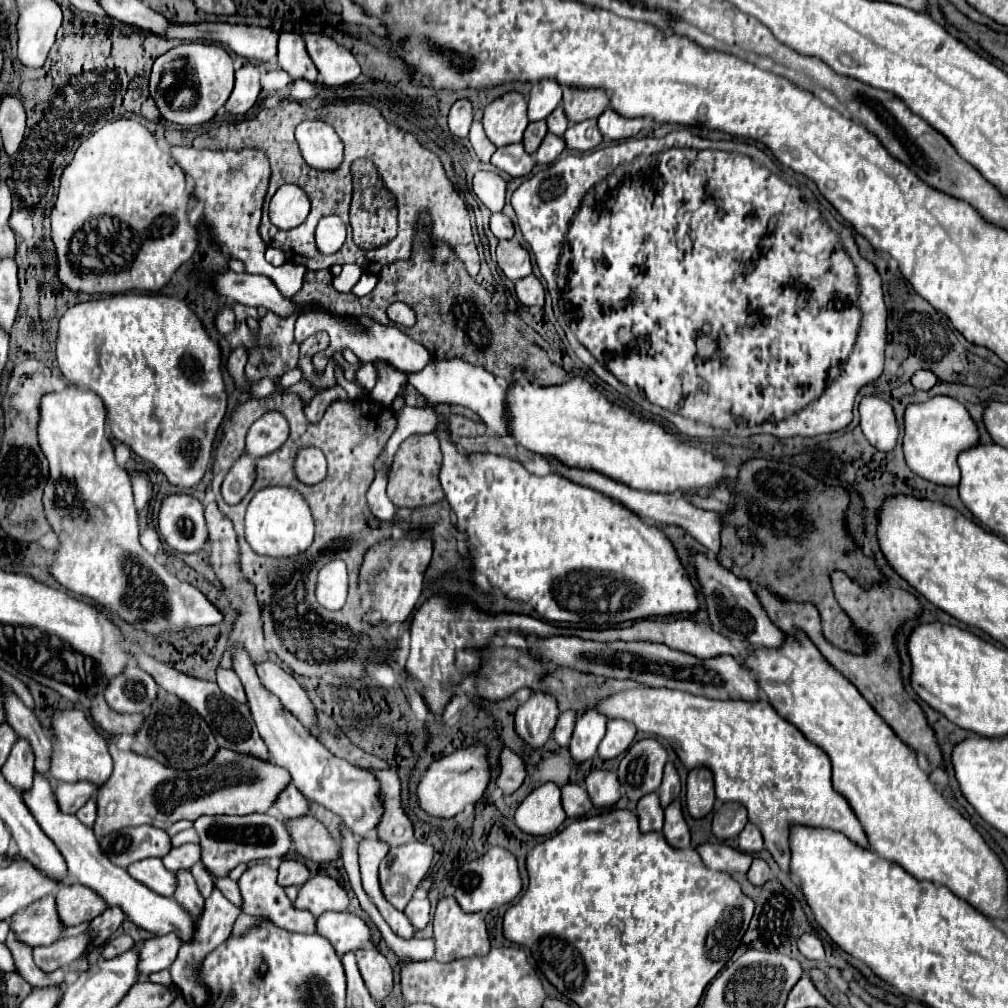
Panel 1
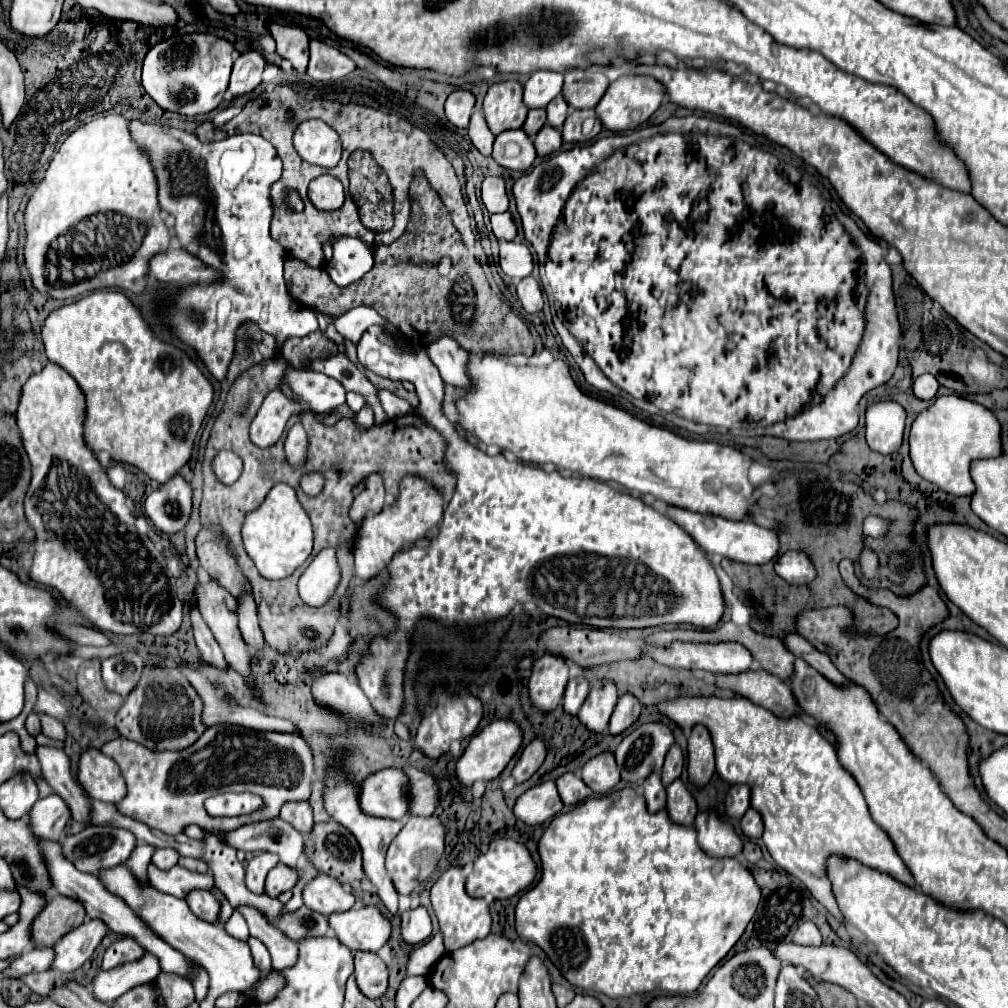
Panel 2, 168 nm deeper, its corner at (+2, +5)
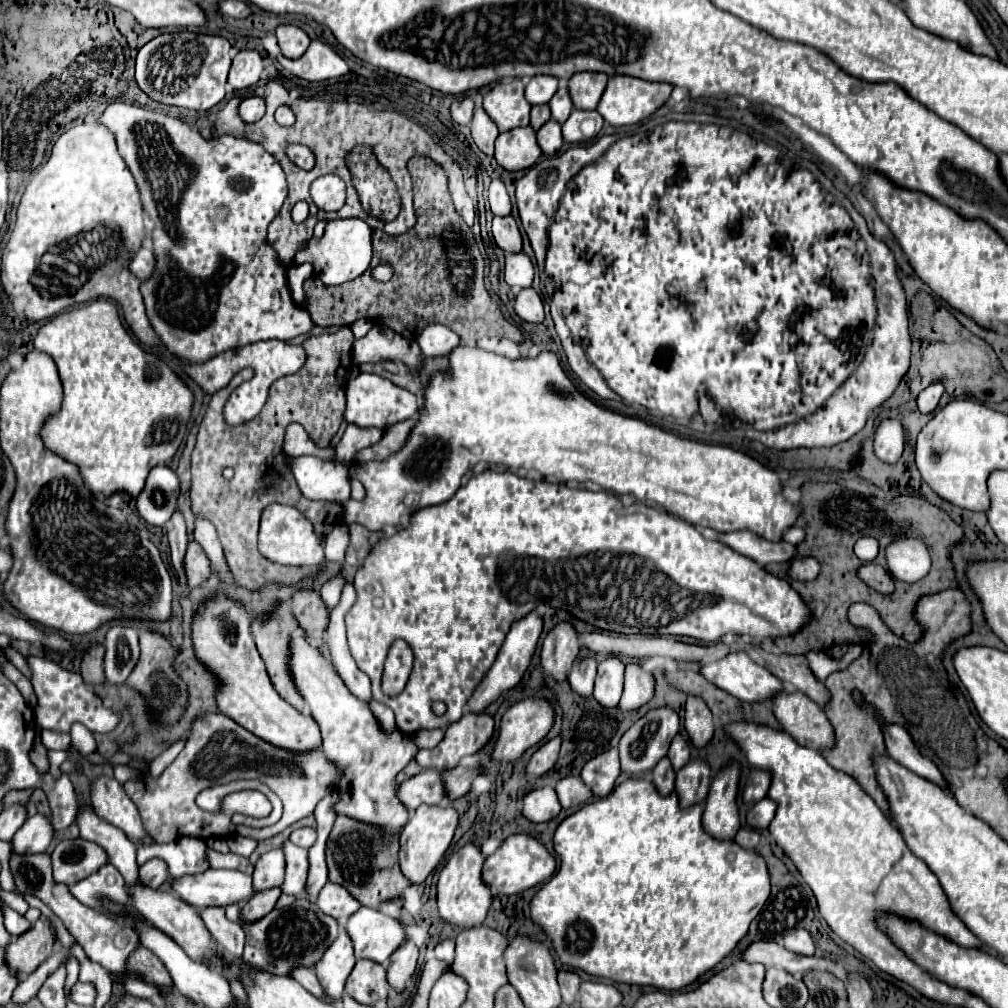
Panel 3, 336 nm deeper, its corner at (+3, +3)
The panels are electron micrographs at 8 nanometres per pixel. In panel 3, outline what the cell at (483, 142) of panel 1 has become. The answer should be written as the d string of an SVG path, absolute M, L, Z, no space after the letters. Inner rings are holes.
M478 108L478 110L474 112L474 118L472 118L470 128L476 146L478 146L484 154L492 156L492 154L494 154L494 140L498 138L500 132L498 132L496 124L488 118L488 114L486 114L482 108Z

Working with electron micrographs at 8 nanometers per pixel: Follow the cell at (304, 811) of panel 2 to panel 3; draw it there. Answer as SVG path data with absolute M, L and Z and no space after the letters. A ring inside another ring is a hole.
M302 826L298 830L294 830L290 834L290 840L296 844L296 846L302 846L302 848L310 848L316 840L316 830L314 828L308 828L308 826Z

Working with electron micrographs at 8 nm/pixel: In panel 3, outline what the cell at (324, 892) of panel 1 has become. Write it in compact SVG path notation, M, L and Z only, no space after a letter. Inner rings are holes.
M334 882L324 884L324 888L320 890L320 894L316 898L316 906L324 914L328 914L328 916L332 916L336 920L342 920L342 918L346 920L348 916L352 916L360 908L356 898L350 896L348 890L344 890L342 886L338 886Z

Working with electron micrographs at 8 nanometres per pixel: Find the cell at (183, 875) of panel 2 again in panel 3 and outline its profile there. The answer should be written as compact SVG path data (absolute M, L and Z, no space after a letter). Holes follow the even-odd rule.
M206 870L180 876L170 882L172 890L194 908L228 906L252 896L252 876L238 870Z

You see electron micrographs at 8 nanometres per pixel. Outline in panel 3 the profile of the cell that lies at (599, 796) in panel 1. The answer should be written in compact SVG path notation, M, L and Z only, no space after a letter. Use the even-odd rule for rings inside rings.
M610 748L584 764L580 772L584 784L592 790L594 796L602 798L608 796L616 784L616 778L620 776L620 762L618 762L618 750Z

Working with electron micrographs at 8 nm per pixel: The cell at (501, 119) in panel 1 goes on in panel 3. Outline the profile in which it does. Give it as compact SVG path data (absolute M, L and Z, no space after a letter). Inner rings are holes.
M522 80L496 84L488 94L484 94L484 110L500 132L508 132L518 126L528 126L530 108L532 106L524 98Z

